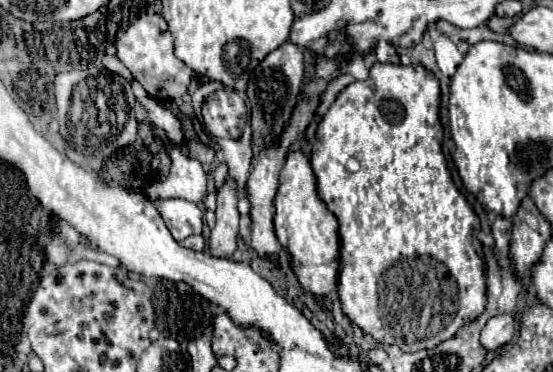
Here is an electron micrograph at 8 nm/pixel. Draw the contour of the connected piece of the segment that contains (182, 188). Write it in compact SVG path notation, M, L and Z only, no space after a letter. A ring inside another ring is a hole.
M179 148L169 150L171 170L163 184L153 184L145 190L145 194L155 198L185 198L189 202L201 204L205 198L207 176L199 160L185 156Z

